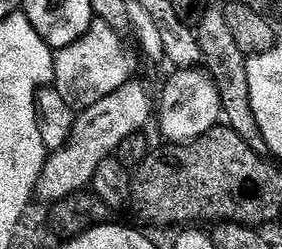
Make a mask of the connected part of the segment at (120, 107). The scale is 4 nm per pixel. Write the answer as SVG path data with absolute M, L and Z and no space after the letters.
M130 81L127 85L115 89L111 97L103 97L103 101L91 105L76 116L69 144L46 158L45 168L37 182L38 200L46 199L46 204L52 205L58 199L66 199L77 191L86 190L92 184L100 163L116 156L119 145L123 145L127 137L146 130L145 126L151 123L155 115L155 95L137 82Z

